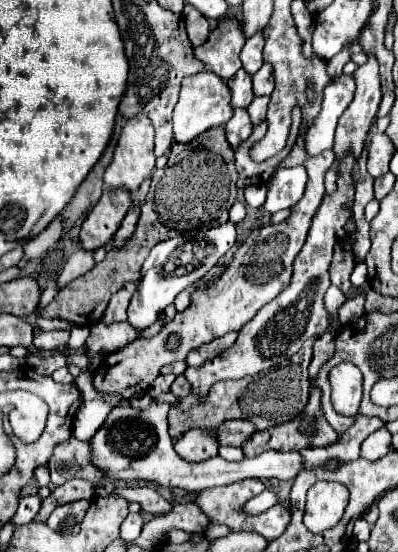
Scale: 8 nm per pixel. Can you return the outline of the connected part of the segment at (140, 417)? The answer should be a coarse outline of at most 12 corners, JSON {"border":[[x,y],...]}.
{"border":[[169,404],[117,406],[91,438],[95,464],[125,486],[205,490],[295,480],[299,452],[241,462],[179,460]]}

